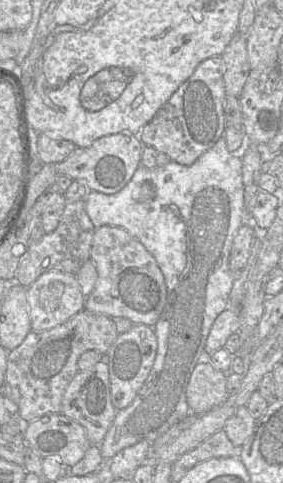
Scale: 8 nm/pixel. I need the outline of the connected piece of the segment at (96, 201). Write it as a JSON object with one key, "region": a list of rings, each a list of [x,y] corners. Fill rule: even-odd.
{"region":[[[222,136],[211,149],[206,151],[196,162],[194,162],[190,166],[184,166],[173,161],[170,161],[165,166],[156,166],[151,169],[145,168],[144,166],[140,165],[135,171],[131,180],[119,192],[108,195],[97,191],[89,191],[84,199],[84,202],[85,210],[96,229],[105,225],[123,228],[147,249],[147,251],[155,258],[160,270],[162,271],[167,288],[165,307],[157,323],[153,327],[157,337],[158,347],[152,369],[145,383],[138,391],[133,402],[128,407],[117,411],[112,425],[107,431],[103,441],[99,445],[102,457],[104,459],[103,464],[104,466],[107,466],[110,460],[121,450],[130,447],[140,441],[148,441],[152,444],[156,439],[165,434],[171,427],[182,422],[191,414],[186,400],[187,384],[197,363],[203,361],[206,353],[206,340],[214,321],[224,310],[226,310],[230,306],[231,289],[233,287],[233,283],[237,274],[231,271],[229,267],[229,257],[234,238],[236,237],[240,227],[245,224],[242,159],[238,158],[228,151],[226,140],[224,136]],[[146,181],[152,182],[155,186],[156,194],[154,198],[146,198],[142,195],[142,184]]]}

